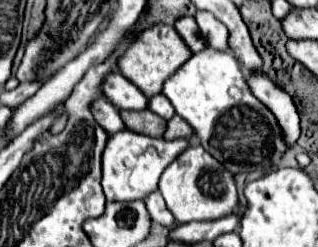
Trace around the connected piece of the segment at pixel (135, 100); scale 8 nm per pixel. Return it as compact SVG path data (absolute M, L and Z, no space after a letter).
M110 71L104 81L102 81L102 95L118 109L130 109L130 111L140 111L148 105L148 99L140 89L134 87L124 75L118 71Z

